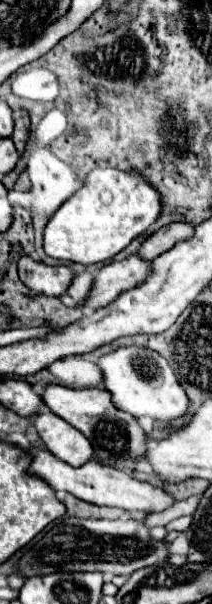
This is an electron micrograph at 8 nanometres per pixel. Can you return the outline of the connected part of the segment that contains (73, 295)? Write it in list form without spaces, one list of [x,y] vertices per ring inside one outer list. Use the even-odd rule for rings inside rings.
[[[89,272],[75,274],[71,286],[67,288],[65,294],[59,296],[59,300],[61,300],[65,306],[73,306],[73,308],[75,308],[75,306],[79,306],[79,304],[85,300],[85,296],[87,296],[89,290],[91,290],[91,284],[93,284],[93,276],[91,276]]]

